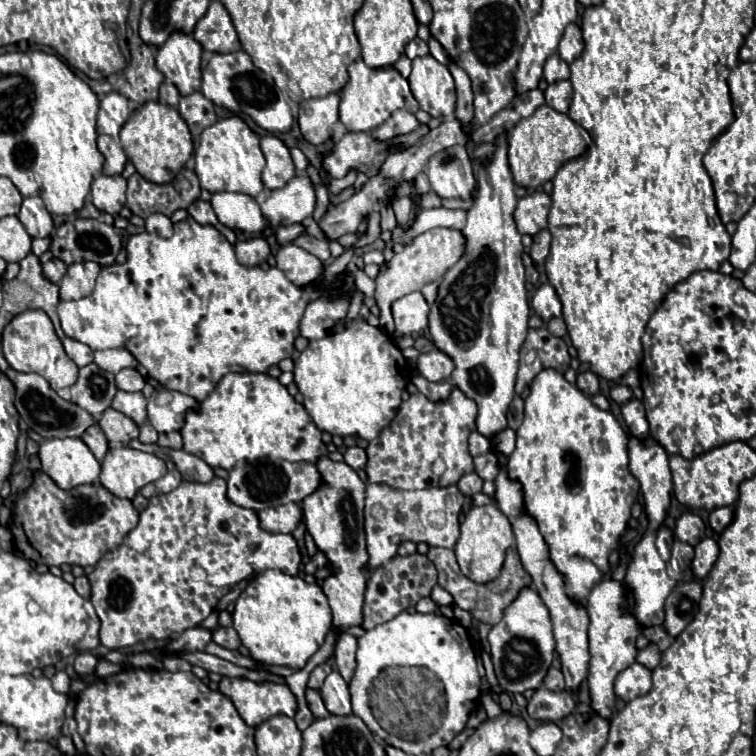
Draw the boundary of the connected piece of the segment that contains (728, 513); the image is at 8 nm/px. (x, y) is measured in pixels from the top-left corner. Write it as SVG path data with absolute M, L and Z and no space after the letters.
M724 506L724 508L712 510L710 512L710 526L712 526L712 530L722 532L732 522L732 516L734 516L734 506Z

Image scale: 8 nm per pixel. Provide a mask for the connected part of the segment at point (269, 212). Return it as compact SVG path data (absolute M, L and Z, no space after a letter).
M294 176L284 188L272 190L268 198L260 204L260 210L268 220L268 228L264 228L262 236L268 238L276 234L278 226L302 222L306 216L312 216L314 206L316 196L312 182L306 176Z

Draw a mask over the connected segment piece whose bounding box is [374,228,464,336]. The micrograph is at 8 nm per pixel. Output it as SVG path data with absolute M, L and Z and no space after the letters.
M432 228L424 234L420 234L400 254L396 254L390 260L390 264L384 266L380 276L376 278L374 298L380 308L380 330L386 332L388 336L392 336L394 334L394 320L392 320L392 312L390 312L392 302L410 294L410 292L420 290L428 282L442 278L444 272L448 268L452 268L452 264L456 264L456 260L460 260L462 254L464 254L464 234L454 228Z

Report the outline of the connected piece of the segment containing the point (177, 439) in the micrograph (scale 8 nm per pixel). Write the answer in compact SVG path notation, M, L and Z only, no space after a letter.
M170 432L170 434L160 434L158 446L166 446L166 448L182 448L182 436L180 432Z

